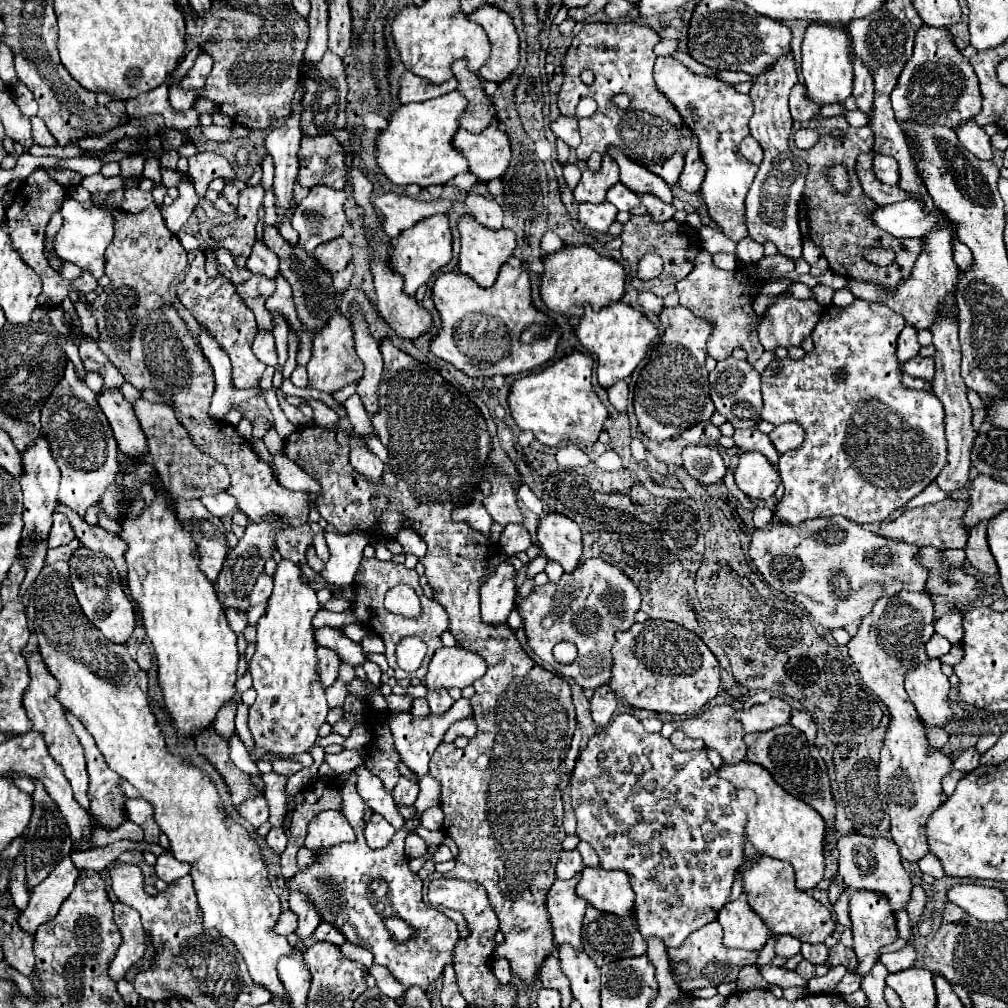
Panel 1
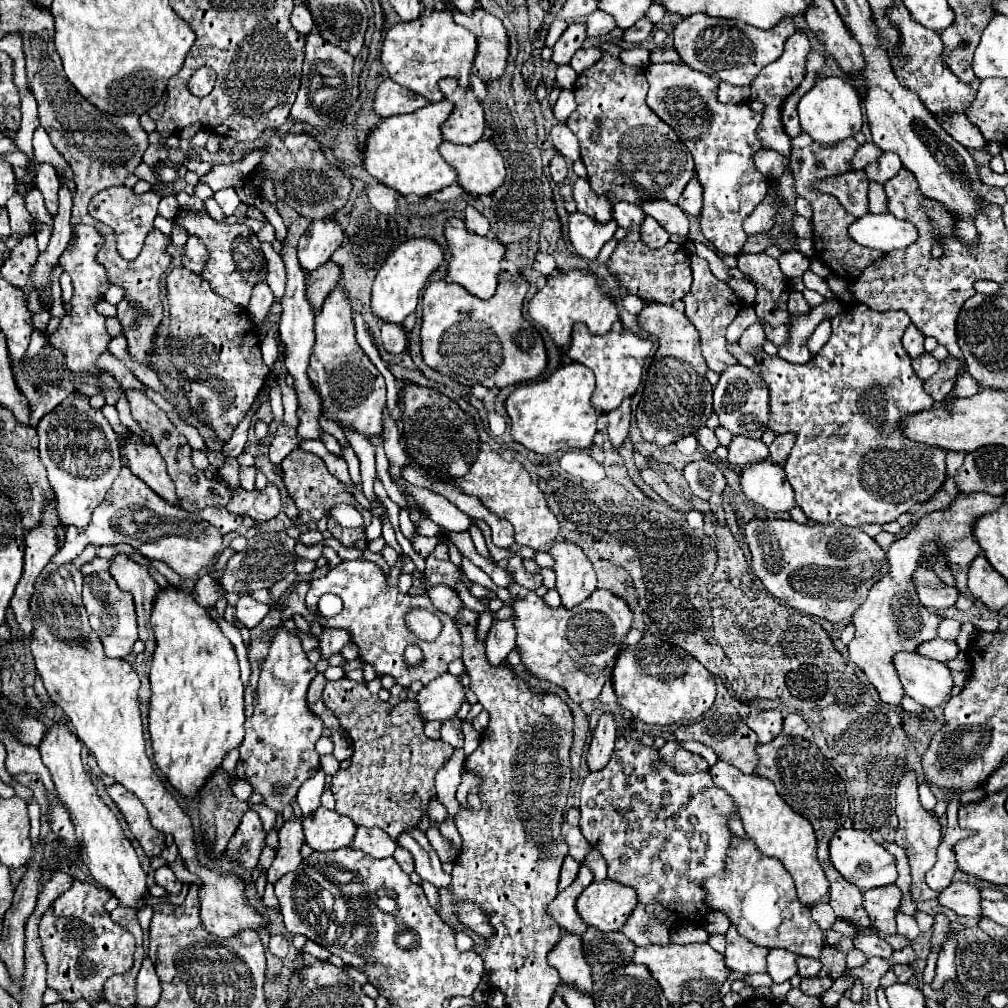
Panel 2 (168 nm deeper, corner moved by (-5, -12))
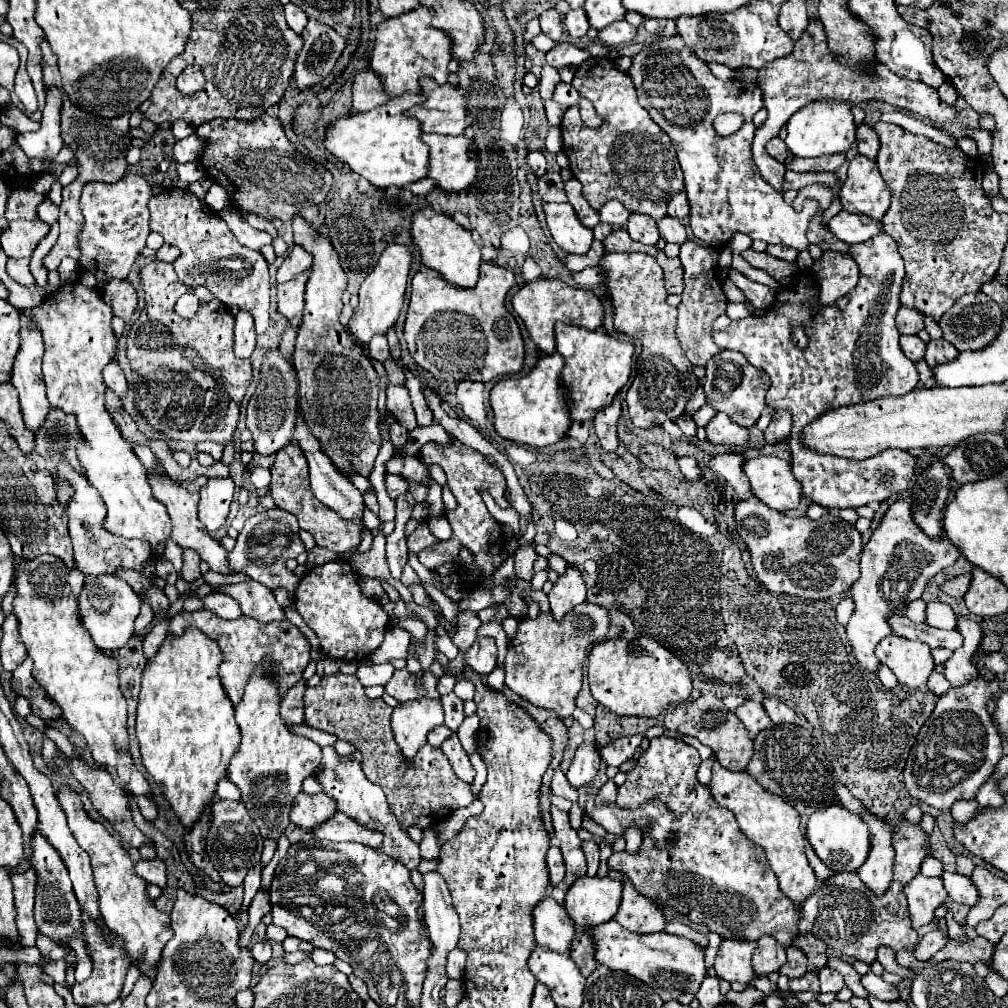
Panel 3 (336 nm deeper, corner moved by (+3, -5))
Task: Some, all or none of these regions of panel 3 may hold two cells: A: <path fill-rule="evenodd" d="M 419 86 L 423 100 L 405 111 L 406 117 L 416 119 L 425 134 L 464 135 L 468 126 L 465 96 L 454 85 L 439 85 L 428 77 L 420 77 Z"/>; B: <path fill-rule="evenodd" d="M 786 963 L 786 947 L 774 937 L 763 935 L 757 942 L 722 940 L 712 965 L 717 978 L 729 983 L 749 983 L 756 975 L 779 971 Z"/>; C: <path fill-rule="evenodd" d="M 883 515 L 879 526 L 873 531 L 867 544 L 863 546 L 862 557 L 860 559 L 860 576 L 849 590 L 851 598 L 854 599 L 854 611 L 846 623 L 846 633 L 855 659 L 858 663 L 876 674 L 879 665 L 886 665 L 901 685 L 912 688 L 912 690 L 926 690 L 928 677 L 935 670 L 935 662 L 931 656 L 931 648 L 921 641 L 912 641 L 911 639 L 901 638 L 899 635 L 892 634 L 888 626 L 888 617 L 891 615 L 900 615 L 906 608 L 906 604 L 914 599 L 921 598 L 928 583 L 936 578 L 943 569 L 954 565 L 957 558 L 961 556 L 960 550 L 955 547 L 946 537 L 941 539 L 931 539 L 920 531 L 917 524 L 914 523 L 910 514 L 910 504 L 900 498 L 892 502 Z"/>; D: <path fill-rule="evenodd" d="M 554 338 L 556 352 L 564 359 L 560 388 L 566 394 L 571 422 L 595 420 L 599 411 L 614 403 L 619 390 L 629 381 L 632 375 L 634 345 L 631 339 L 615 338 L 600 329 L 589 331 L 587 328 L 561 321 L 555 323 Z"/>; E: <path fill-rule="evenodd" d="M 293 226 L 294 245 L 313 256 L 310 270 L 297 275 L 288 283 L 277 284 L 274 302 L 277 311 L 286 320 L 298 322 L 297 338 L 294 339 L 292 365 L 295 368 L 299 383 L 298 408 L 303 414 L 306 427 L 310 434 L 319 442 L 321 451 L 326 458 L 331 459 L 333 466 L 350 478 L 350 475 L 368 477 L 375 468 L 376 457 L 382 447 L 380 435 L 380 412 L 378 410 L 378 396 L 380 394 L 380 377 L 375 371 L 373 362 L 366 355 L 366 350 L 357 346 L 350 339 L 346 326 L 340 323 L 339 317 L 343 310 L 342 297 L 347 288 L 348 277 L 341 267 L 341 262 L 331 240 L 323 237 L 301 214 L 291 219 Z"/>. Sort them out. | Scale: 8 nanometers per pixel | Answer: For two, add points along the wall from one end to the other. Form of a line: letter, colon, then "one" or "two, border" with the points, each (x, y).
A: one
B: two, border (756, 942), (750, 960), (755, 973)
C: two, border (892, 634), (886, 635), (874, 647), (874, 655), (880, 663)
D: one
E: two, border (310, 270), (305, 281), (303, 308), (298, 322)

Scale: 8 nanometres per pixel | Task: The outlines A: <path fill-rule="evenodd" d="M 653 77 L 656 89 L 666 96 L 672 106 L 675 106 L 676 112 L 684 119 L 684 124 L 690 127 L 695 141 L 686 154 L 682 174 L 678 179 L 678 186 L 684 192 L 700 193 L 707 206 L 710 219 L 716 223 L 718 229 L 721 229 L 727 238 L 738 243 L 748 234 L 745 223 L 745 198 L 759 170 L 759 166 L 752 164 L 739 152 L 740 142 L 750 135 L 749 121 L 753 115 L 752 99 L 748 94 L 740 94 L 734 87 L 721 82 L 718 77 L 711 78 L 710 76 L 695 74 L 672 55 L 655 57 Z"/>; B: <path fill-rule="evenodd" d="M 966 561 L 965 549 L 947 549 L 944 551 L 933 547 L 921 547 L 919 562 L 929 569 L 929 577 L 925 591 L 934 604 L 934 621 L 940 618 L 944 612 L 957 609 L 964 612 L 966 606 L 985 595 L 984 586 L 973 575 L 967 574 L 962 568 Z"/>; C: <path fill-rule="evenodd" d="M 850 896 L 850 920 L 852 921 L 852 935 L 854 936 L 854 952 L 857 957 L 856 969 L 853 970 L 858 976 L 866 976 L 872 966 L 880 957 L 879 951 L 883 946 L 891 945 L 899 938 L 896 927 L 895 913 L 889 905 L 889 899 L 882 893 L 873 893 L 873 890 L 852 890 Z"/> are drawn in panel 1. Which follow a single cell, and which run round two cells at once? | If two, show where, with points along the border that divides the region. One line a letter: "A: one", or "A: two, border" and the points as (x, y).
A: two, border (695, 142), (698, 147), (699, 157), (705, 166), (705, 174), (700, 184), (699, 192)
B: one
C: one

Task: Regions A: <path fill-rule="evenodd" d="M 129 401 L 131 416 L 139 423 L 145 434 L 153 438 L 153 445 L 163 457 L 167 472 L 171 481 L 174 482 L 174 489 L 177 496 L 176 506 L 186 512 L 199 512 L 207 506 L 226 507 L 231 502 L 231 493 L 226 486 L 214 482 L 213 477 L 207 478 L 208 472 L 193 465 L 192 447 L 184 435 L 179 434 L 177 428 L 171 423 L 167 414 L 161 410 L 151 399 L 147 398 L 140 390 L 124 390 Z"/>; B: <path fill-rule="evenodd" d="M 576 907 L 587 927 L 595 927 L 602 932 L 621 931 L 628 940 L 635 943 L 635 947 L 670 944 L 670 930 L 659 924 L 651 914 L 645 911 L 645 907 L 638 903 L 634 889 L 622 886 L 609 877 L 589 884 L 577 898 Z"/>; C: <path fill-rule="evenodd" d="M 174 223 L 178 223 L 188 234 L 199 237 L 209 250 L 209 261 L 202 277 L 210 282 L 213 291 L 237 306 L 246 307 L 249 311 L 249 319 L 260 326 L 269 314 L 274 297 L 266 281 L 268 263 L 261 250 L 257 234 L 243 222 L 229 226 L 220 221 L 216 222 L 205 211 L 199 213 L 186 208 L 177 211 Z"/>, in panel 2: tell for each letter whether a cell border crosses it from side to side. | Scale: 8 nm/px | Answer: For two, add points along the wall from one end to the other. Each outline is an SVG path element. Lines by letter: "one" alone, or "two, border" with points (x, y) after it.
A: one
B: two, border (637, 902), (628, 916), (621, 930)
C: two, border (265, 281), (259, 281), (252, 288), (246, 307)

